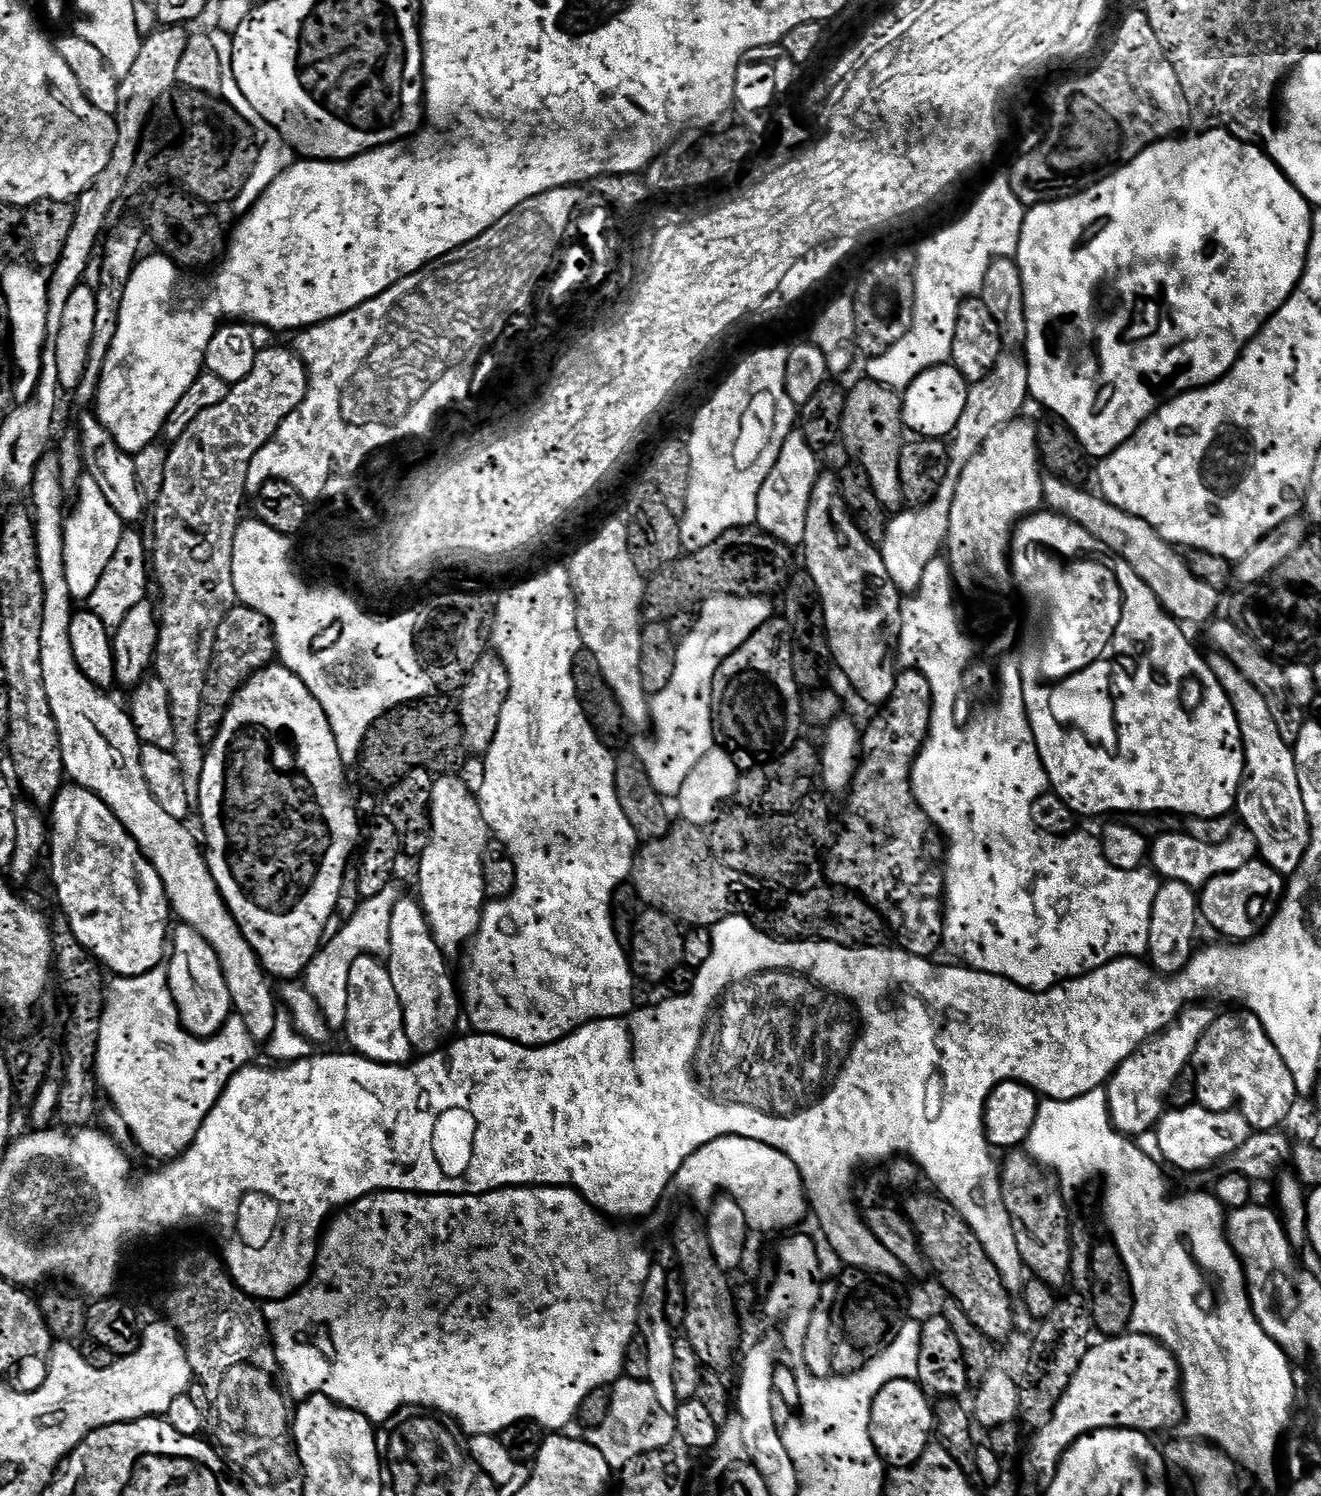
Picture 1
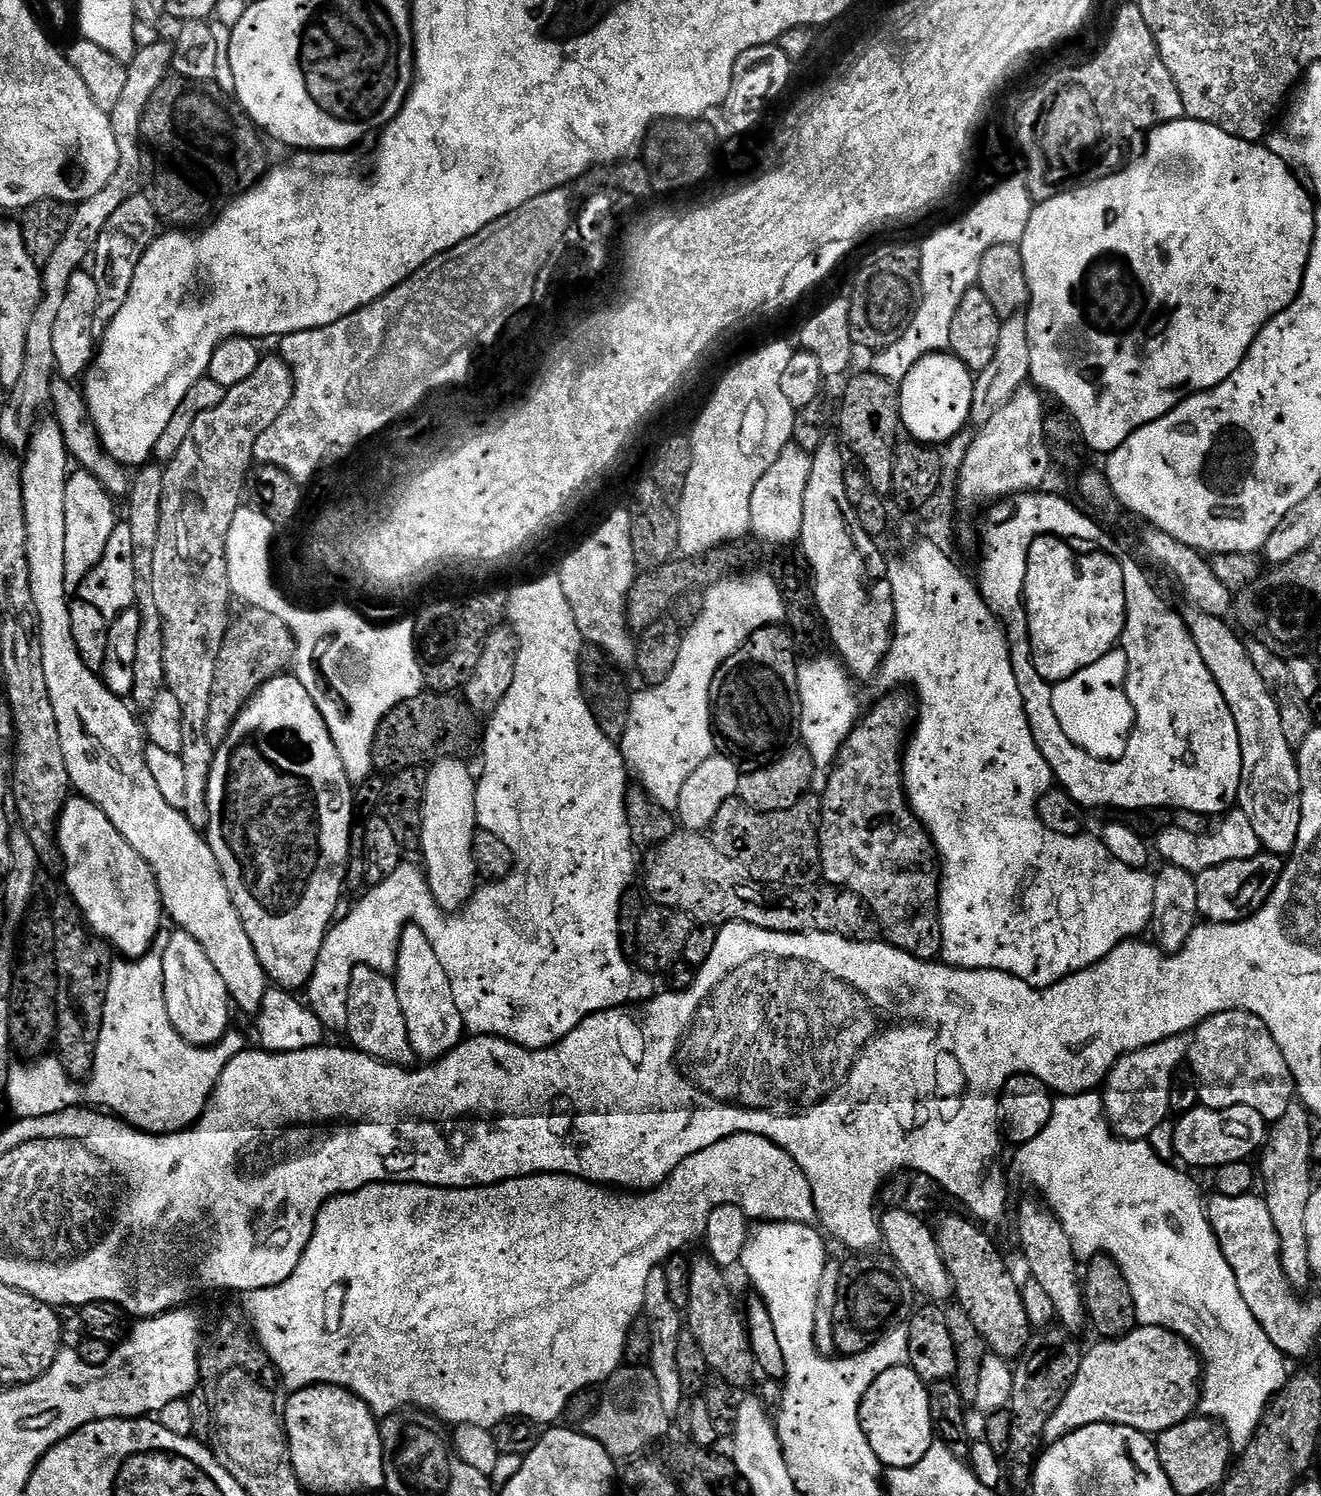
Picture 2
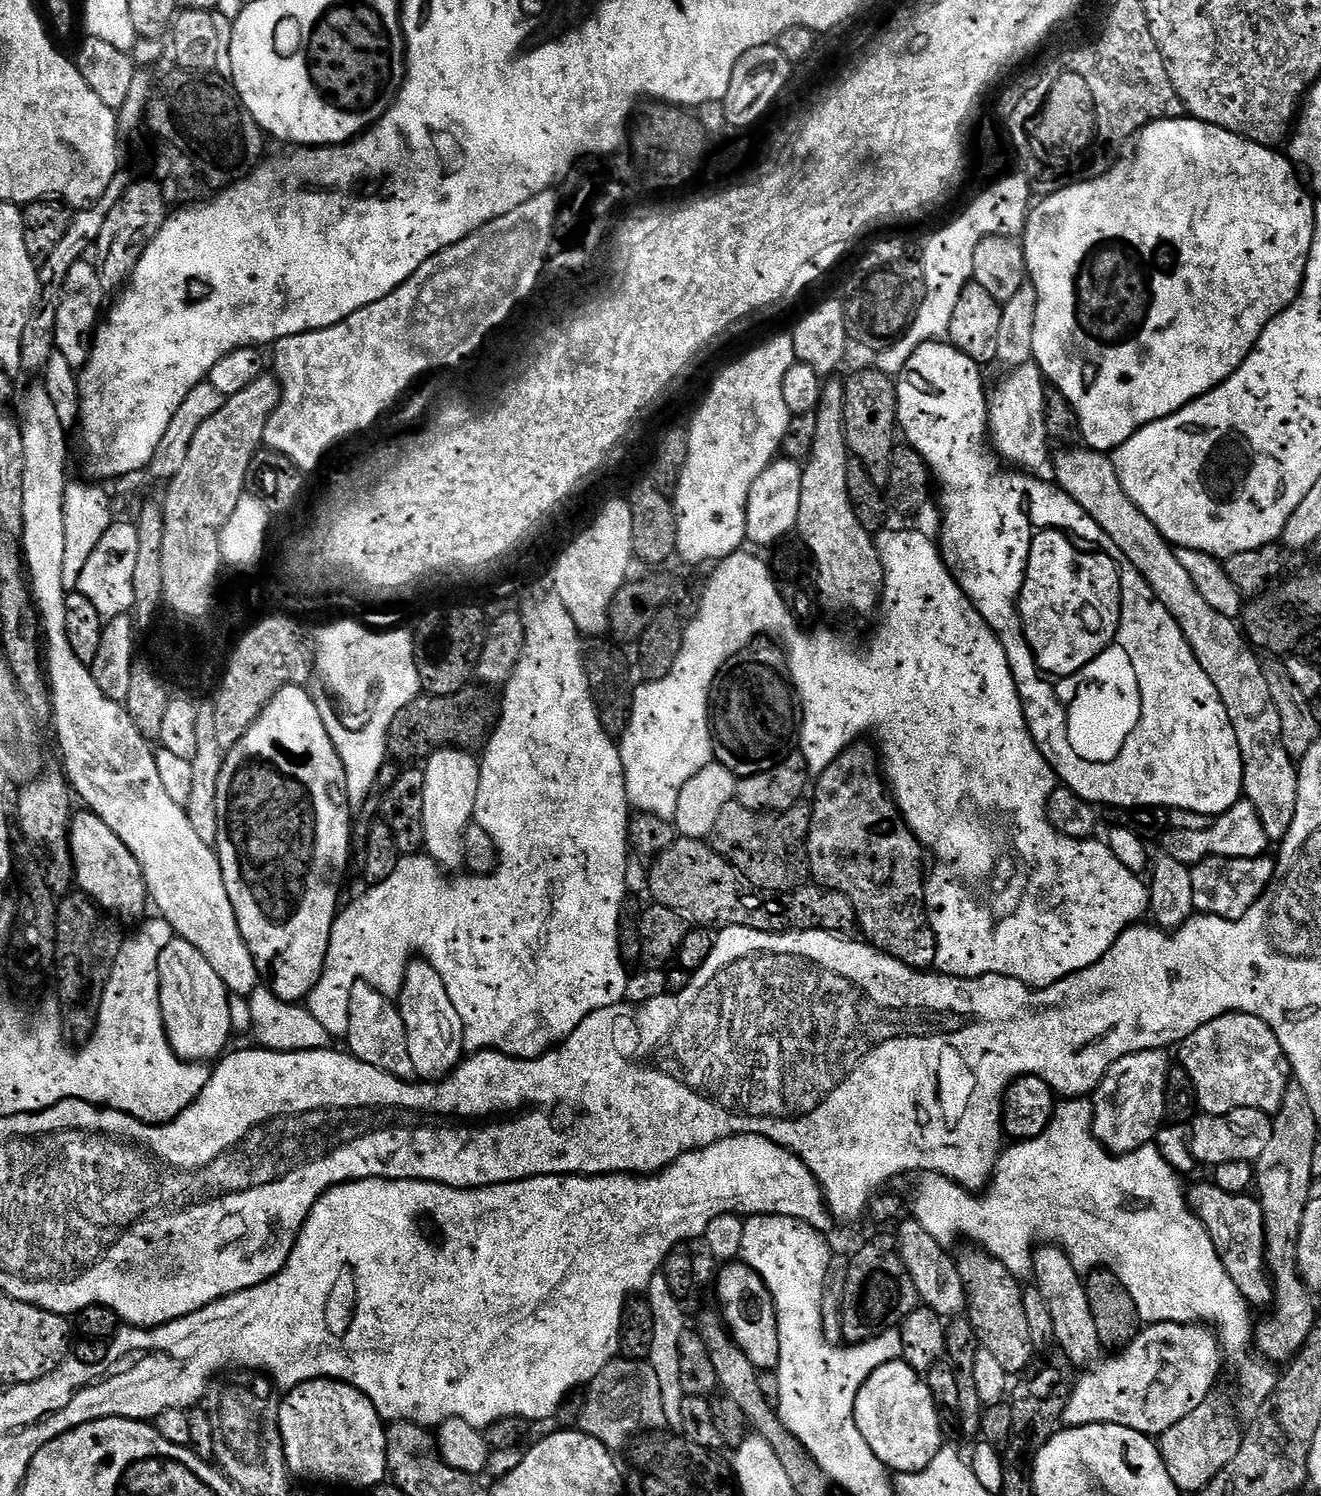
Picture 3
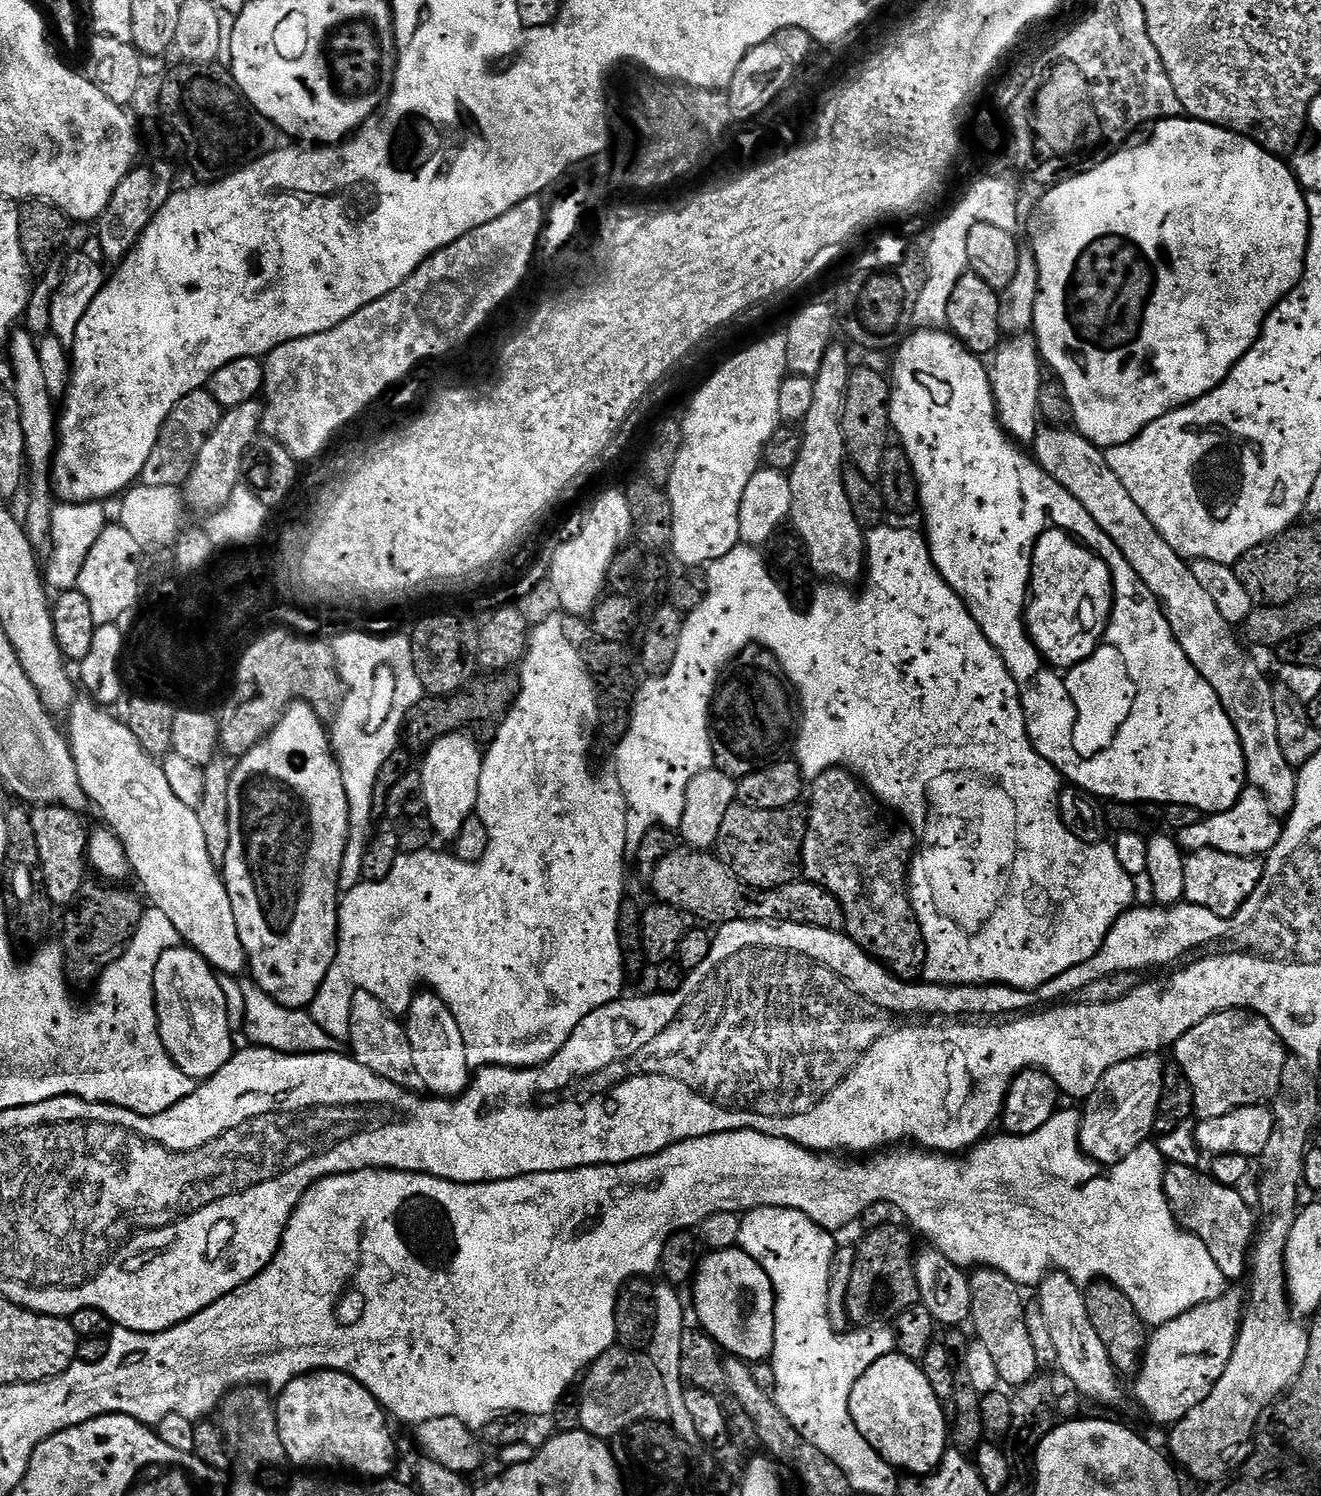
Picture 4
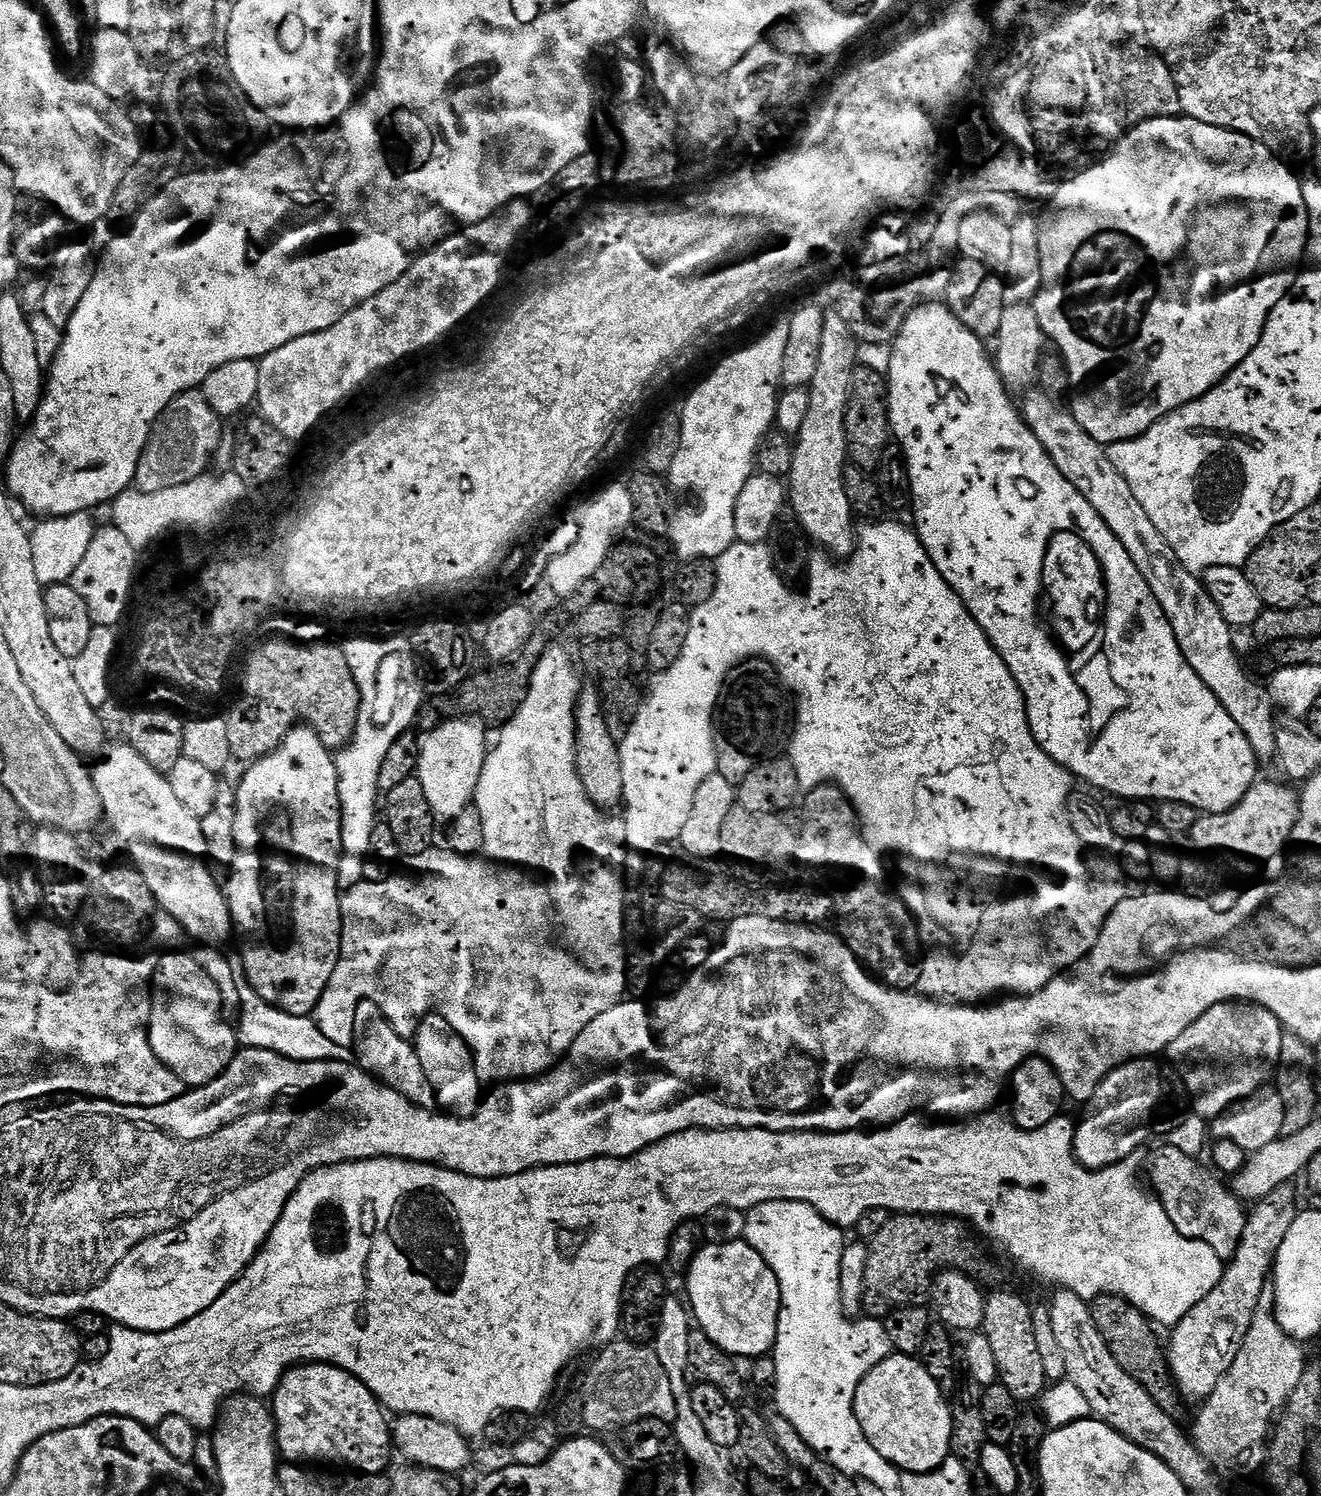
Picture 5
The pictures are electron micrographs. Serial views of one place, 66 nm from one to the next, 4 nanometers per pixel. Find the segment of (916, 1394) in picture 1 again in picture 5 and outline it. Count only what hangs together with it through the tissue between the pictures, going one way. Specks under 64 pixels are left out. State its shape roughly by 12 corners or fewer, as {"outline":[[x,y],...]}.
{"outline":[[916,1356],[856,1391],[862,1434],[901,1473],[950,1459],[952,1410]]}

